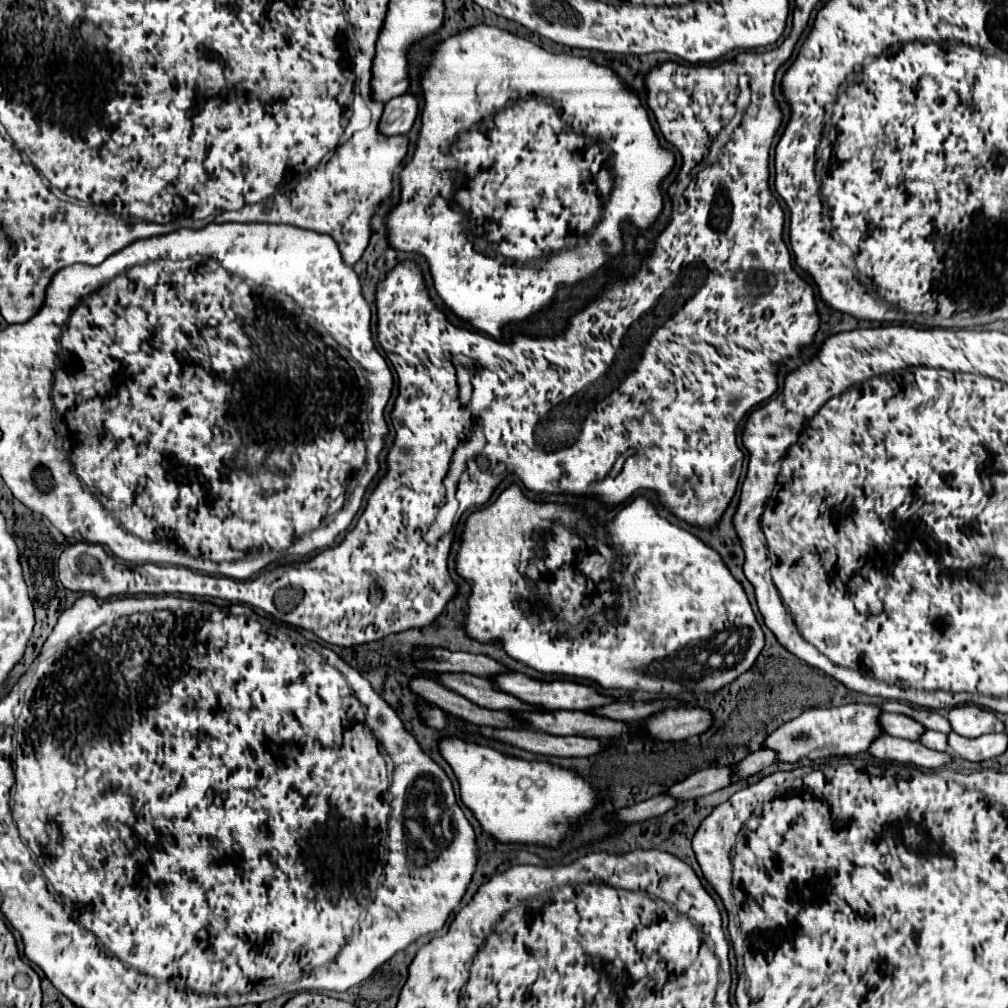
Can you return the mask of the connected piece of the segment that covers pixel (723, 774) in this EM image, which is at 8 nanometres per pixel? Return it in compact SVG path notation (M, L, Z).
M711 767L711 769L703 769L703 771L689 775L681 783L675 783L673 787L667 789L667 795L683 803L687 799L697 799L709 793L715 793L731 785L731 779L733 779L731 767Z

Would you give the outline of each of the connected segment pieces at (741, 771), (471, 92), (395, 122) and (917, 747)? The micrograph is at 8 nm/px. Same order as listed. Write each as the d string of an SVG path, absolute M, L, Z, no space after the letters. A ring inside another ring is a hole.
M769 749L755 751L735 765L735 777L737 779L747 779L747 777L755 775L757 771L761 771L761 769L773 765L773 763L775 763L775 753L773 751L769 751Z
M473 25L473 27L463 29L463 33L455 33L455 35L447 37L447 39L439 41L431 49L429 63L421 71L421 91L423 91L423 99L425 99L423 115L421 115L421 125L423 127L419 131L417 149L415 149L411 161L403 167L403 171L399 175L399 179L401 179L399 203L393 205L393 209L385 217L387 243L395 251L417 253L417 255L425 257L425 261L429 263L433 287L435 287L437 295L441 297L441 301L445 303L445 307L451 309L451 313L455 317L459 317L461 321L469 323L471 327L487 333L489 337L501 339L503 329L507 325L525 323L531 315L537 315L539 311L543 311L547 305L551 305L555 301L559 285L575 285L575 283L581 283L581 281L589 281L589 277L593 277L601 267L605 267L613 259L621 257L623 249L625 249L625 245L623 245L623 225L629 225L629 227L633 227L637 231L645 231L645 229L651 229L653 223L659 219L659 215L663 211L661 183L673 171L675 155L673 155L673 151L661 147L661 143L659 143L659 139L657 139L657 135L655 135L655 131L653 131L653 127L649 123L647 109L641 105L641 99L639 99L637 91L631 85L627 85L623 81L623 77L619 77L613 69L609 69L605 65L599 65L599 63L595 63L595 61L591 61L587 57L573 57L573 55L565 53L549 53L543 47L539 47L539 45L535 45L535 43L523 39L523 37L511 35L509 31L503 31L499 27ZM457 133L463 133L463 137L459 137L459 141L455 141L455 145L451 145L451 153L445 151L445 137L457 137ZM453 191L455 191L455 205L459 205L459 209L463 209L463 215L457 209L451 207Z
M411 93L391 99L385 105L385 111L379 121L379 133L383 135L405 135L417 119L417 99Z
M889 735L875 737L875 743L871 743L871 749L867 749L871 757L897 761L897 763L911 763L915 767L941 767L945 763L951 763L951 753L937 753L927 747L923 747L919 741L907 741L897 739Z

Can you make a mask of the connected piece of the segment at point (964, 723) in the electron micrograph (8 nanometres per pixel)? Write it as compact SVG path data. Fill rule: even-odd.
M959 705L953 707L947 715L951 731L961 737L981 737L985 733L1001 733L1003 723L987 709L977 705Z

